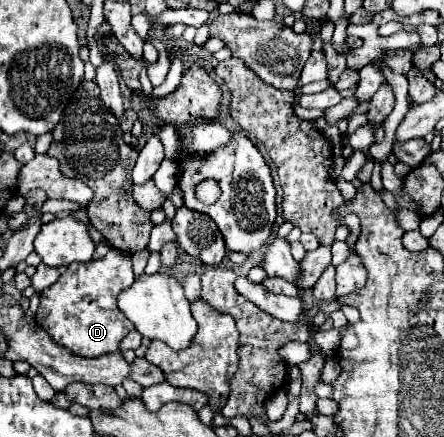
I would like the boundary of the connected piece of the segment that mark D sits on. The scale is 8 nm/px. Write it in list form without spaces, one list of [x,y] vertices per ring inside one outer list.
[[[111,248],[101,260],[75,262],[67,266],[65,274],[61,274],[53,286],[41,292],[35,320],[51,334],[55,342],[69,348],[77,356],[95,358],[99,354],[111,354],[119,348],[125,334],[135,328],[133,322],[127,320],[127,316],[123,316],[117,308],[117,294],[131,286],[133,280],[135,274],[131,268],[131,256],[115,248]]]

